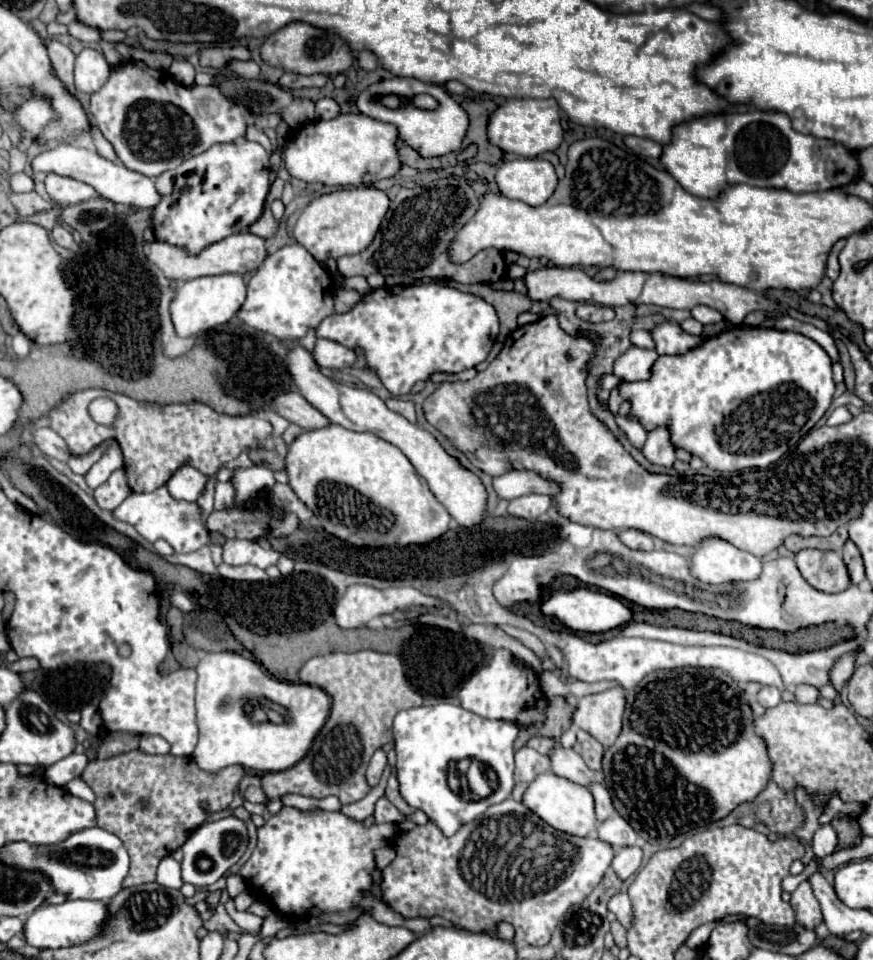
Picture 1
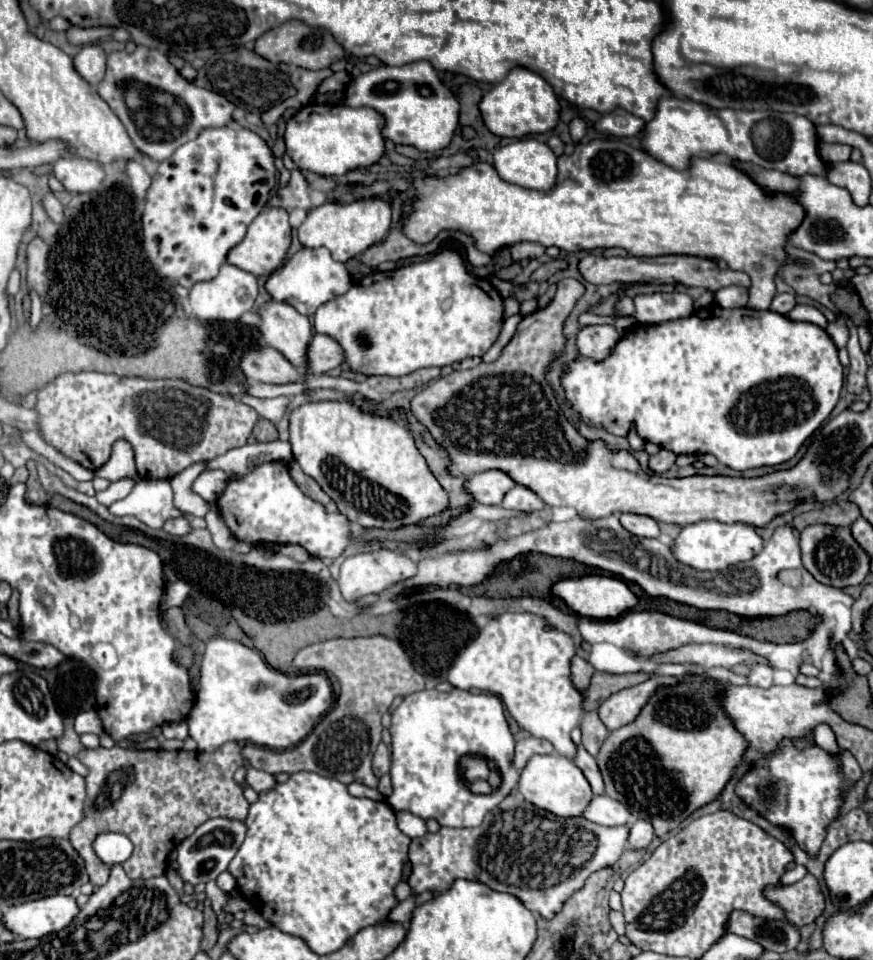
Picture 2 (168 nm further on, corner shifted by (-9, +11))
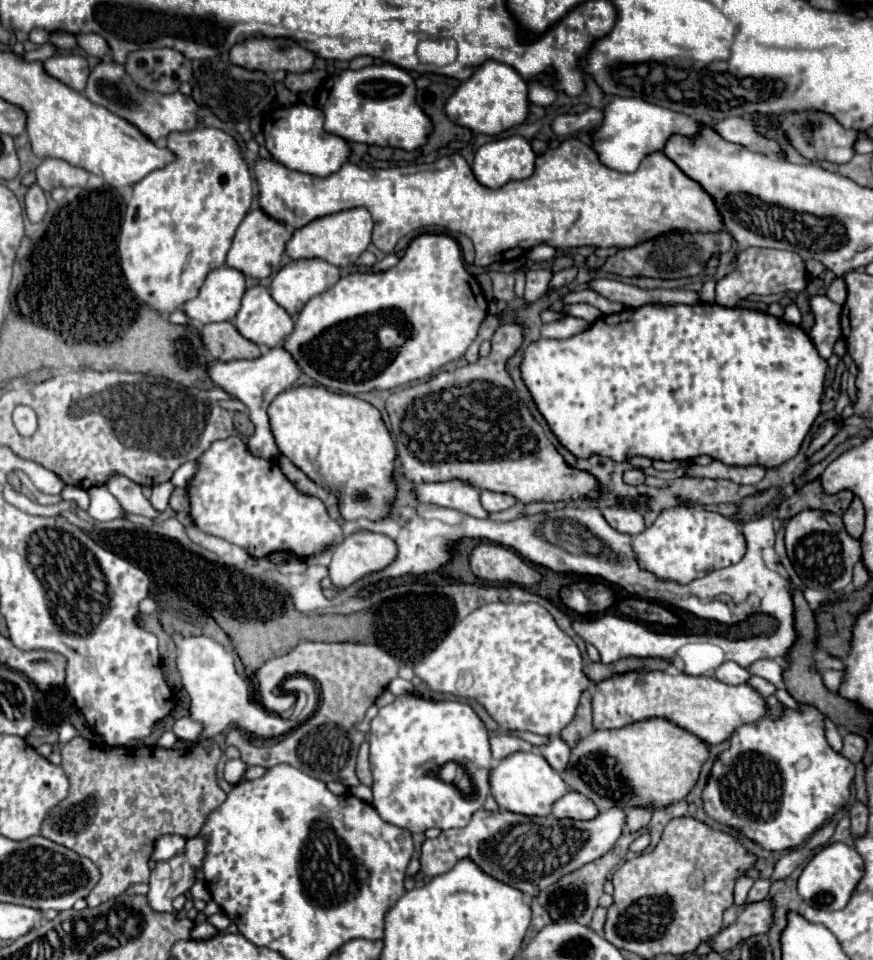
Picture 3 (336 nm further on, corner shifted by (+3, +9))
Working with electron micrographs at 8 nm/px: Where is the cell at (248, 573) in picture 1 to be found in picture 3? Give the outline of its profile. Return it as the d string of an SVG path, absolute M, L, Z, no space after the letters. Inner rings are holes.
M176 489L170 497L170 507L174 511L182 511L182 513L188 513L190 515L190 501L188 501L188 493L186 489Z

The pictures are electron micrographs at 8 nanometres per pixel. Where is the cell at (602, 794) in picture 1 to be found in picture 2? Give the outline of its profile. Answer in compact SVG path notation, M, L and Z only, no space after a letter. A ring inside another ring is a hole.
M582 745L576 747L574 763L580 767L580 771L584 773L584 777L588 779L588 783L590 783L594 795L604 793L604 781L602 781L602 777L600 777L600 769L598 769L598 765L596 765L596 759L594 759Z

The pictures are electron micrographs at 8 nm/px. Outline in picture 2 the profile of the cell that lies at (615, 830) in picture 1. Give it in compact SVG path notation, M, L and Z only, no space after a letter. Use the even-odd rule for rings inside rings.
M596 795L588 807L582 813L588 821L598 823L598 825L628 825L630 821L630 813L624 805L620 805L618 801L612 801L612 797L608 795Z

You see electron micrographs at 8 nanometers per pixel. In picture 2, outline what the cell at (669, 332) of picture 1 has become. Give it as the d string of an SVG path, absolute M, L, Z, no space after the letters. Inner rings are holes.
M650 293L634 297L638 323L656 325L670 319L688 317L694 311L694 299L688 293Z

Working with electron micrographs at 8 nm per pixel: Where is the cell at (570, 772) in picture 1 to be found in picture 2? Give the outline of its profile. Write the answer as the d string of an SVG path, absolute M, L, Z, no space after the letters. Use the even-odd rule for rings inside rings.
M506 611L490 617L478 635L456 657L446 679L462 691L478 689L498 695L522 729L534 737L548 739L560 755L572 759L576 745L570 739L570 731L580 725L584 713L584 697L572 683L570 673L576 645L568 633L560 629L546 629L548 625L550 623L544 617L534 613ZM514 655L520 655L520 659L516 657L514 661Z

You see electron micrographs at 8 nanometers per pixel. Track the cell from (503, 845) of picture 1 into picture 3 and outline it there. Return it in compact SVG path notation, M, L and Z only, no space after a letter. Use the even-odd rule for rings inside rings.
M618 807L602 811L590 821L528 817L510 811L494 813L480 809L464 829L448 829L436 839L426 839L422 843L416 881L450 871L460 859L472 859L480 871L516 887L528 897L536 897L544 887L558 883L564 875L604 857L622 835L624 823L624 811Z

